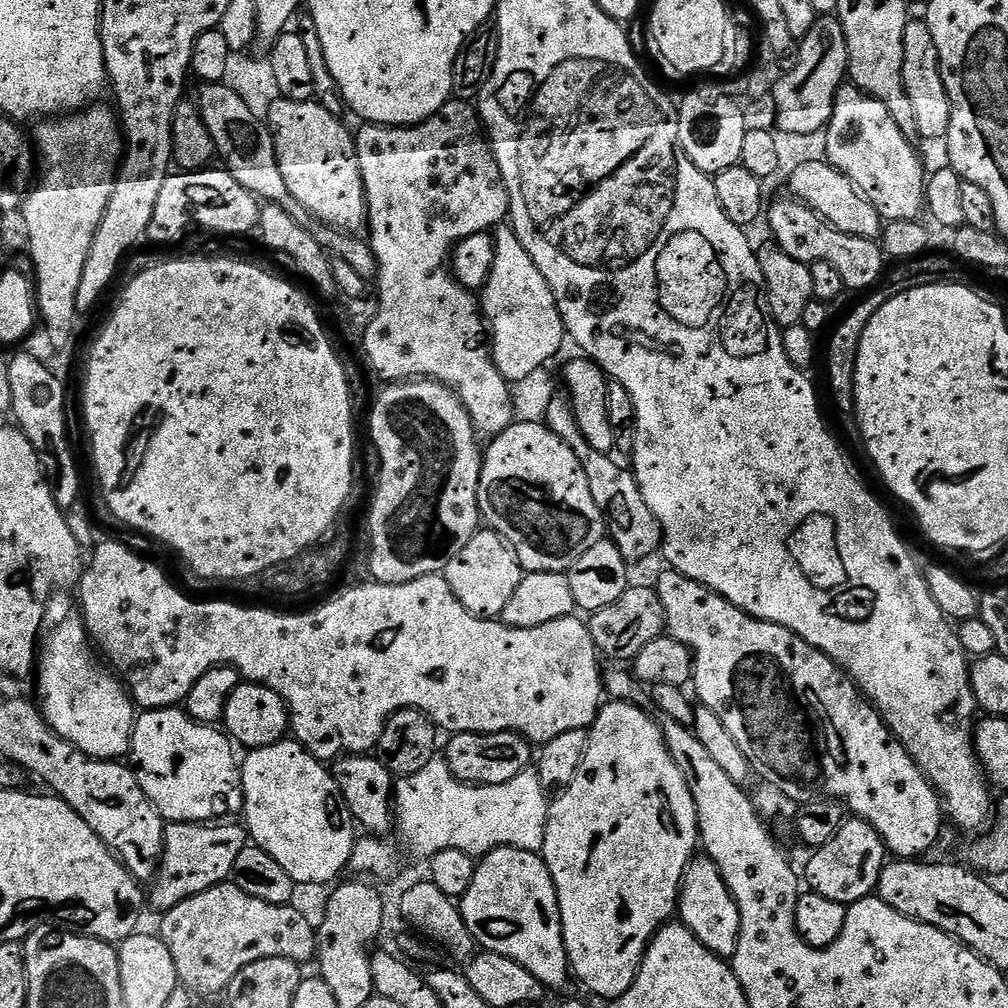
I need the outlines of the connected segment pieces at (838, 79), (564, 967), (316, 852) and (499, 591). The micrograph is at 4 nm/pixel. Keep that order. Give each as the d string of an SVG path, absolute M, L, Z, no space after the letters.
M835 15L817 18L810 34L806 34L803 40L799 41L795 60L796 65L781 75L770 97L771 103L776 103L775 127L788 136L823 133L836 105L836 96L848 76L846 34Z
M496 848L477 863L474 882L458 907L472 939L483 951L502 954L518 966L526 966L545 989L560 988L570 980L558 894L543 855Z
M292 738L253 748L245 756L240 769L244 787L242 824L251 843L280 863L297 886L339 881L344 868L346 872L352 863L358 825L331 771Z
M491 530L476 531L470 542L466 542L466 546L462 546L462 550L450 558L442 573L450 590L454 590L454 598L458 598L458 602L462 602L470 614L485 618L503 617L506 602L510 602L514 590L518 590L518 582L522 582L525 574L514 550L497 532Z

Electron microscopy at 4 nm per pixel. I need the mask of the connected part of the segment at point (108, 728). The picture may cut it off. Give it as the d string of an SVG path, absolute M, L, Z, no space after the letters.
M83 619L64 620L53 630L48 645L45 648L43 645L39 653L38 671L34 676L36 692L40 695L38 707L44 715L44 721L64 740L78 746L78 750L82 750L84 755L92 756L96 760L116 762L127 757L132 751L132 731L136 725L138 708L127 687L103 663L100 665L92 657L91 647L93 648L93 645L90 643Z

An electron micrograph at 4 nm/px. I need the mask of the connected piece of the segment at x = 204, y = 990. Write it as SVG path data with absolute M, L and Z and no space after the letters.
M225 882L214 886L210 890L202 890L202 894L194 894L190 898L186 898L182 902L178 902L178 906L167 909L163 913L164 921L160 924L158 935L163 940L166 950L170 950L170 958L174 958L174 970L176 971L176 979L185 988L192 989L193 993L204 996L216 996L227 989L228 983L242 971L246 966L250 966L250 962L258 962L262 958L290 958L297 964L307 965L307 960L311 961L316 955L316 934L317 929L311 924L302 913L292 904L271 904L270 902L262 902L262 898L250 898L250 894L246 894L246 890L242 890L237 884Z

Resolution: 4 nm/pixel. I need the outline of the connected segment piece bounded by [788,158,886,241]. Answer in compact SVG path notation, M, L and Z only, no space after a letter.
M819 159L808 160L793 170L792 177L788 180L788 188L792 191L789 193L801 204L810 205L823 220L833 224L840 232L879 241L886 221L880 217L878 210L874 210L874 206L853 186L844 172L839 172L833 164L828 163L827 159Z

